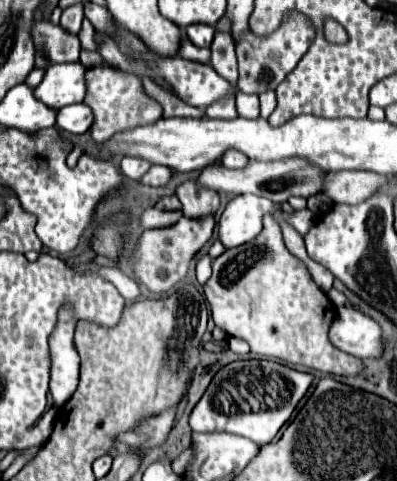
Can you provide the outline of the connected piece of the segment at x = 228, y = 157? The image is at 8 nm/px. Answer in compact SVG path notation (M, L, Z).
M228 149L224 155L222 155L222 165L224 167L230 167L230 169L240 169L248 163L246 155L242 155L242 151L236 151L236 149Z

